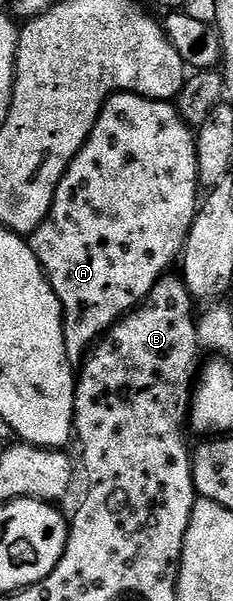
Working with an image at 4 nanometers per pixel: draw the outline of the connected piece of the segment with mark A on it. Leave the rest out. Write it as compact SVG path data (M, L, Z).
M113 93L107 103L102 107L100 117L94 123L94 131L86 139L86 143L78 151L76 158L70 163L70 167L64 173L64 177L58 183L58 191L54 195L54 203L48 212L48 218L31 234L30 244L38 263L43 267L48 276L48 282L52 284L54 295L58 295L60 306L64 312L64 338L66 339L66 351L68 360L73 363L83 362L86 354L92 346L128 313L150 295L154 286L159 283L161 277L169 272L172 264L177 264L178 258L183 254L184 244L188 238L190 227L196 218L198 197L196 201L196 189L198 190L198 163L196 162L196 133L193 126L187 125L180 118L172 101L155 101L149 97L140 97L136 93Z

